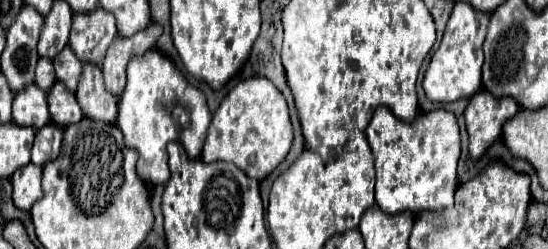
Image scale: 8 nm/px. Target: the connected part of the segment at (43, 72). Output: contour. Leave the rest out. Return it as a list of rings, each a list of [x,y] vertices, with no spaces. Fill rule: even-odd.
[[[40,58],[38,68],[36,68],[36,86],[48,92],[54,86],[54,82],[56,82],[56,76],[54,76],[52,62],[48,58]]]

